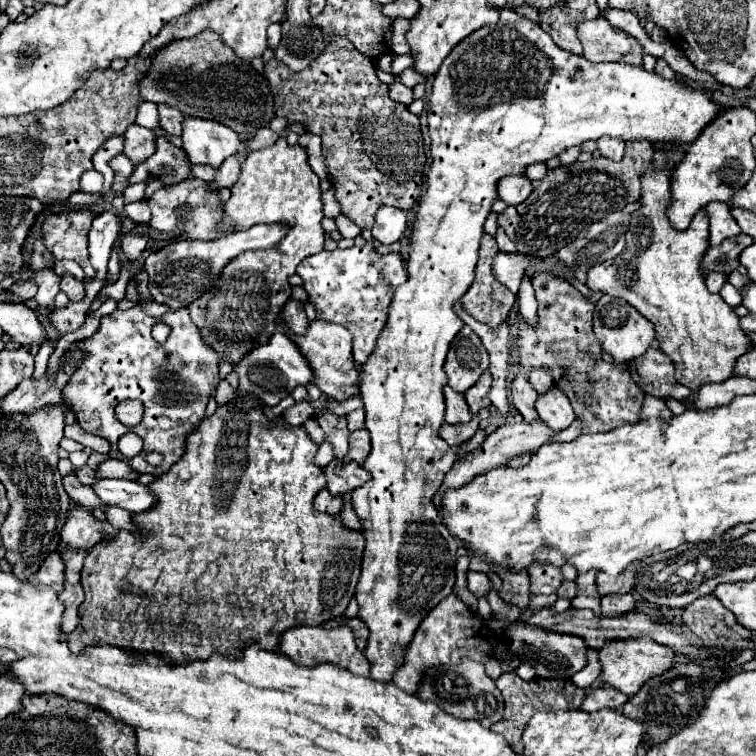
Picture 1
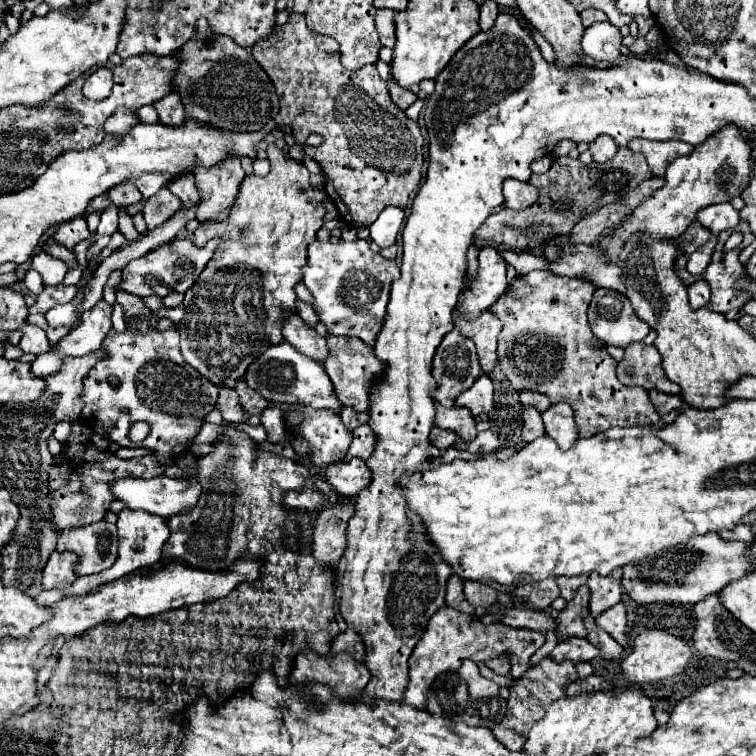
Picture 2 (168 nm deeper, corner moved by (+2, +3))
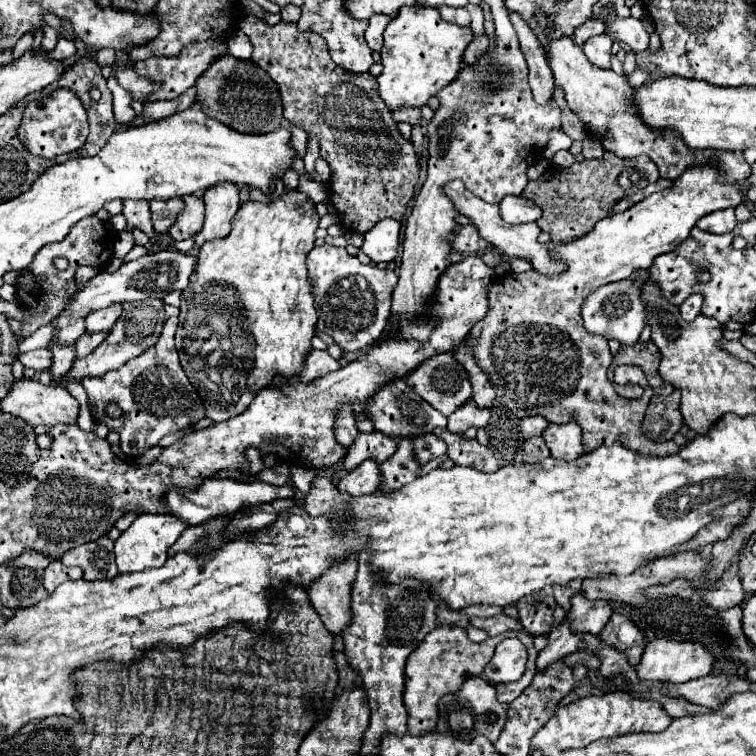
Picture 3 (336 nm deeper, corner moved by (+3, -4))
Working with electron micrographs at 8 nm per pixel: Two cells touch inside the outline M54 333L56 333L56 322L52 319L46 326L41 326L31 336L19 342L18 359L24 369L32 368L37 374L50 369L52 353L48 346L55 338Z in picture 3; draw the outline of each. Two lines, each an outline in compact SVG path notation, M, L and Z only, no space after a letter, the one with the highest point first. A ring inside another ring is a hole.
M52 319L46 326L41 326L31 336L22 339L19 342L18 353L24 354L35 349L48 348L49 343L55 338L54 333L56 333L56 322Z
M48 348L35 349L24 354L19 354L18 359L22 366L24 366L24 369L32 368L37 371L37 374L45 369L50 369L52 365L52 353Z

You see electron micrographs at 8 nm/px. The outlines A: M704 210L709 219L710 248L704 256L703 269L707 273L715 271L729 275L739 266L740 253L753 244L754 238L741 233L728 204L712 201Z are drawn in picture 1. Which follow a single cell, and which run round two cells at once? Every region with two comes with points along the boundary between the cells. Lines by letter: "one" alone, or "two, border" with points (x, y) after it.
A: two, border (741, 233), (728, 237), (717, 245), (710, 246)

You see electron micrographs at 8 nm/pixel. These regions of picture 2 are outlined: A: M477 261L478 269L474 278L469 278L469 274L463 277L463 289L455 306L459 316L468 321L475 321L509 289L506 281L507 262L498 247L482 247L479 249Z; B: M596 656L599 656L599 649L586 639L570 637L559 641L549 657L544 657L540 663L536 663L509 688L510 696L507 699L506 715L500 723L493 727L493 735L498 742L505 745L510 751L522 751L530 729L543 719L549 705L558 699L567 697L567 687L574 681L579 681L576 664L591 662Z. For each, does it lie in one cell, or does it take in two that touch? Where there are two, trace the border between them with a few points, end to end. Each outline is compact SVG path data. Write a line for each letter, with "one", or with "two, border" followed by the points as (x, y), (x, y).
A: one
B: two, border (549, 655), (556, 661), (567, 659), (575, 664)

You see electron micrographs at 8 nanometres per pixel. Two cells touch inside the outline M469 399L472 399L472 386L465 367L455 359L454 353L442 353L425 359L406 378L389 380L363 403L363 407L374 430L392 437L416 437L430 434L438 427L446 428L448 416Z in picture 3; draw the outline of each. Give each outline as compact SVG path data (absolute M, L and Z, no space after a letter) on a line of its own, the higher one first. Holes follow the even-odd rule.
M442 353L425 359L419 367L408 373L405 378L407 384L425 402L428 402L441 412L443 416L450 416L459 406L472 399L472 386L465 367L455 359L454 353Z
M404 377L393 378L381 386L375 394L363 403L366 418L372 422L374 430L392 437L421 436L432 433L433 429L446 428L448 417L435 410L411 389Z

